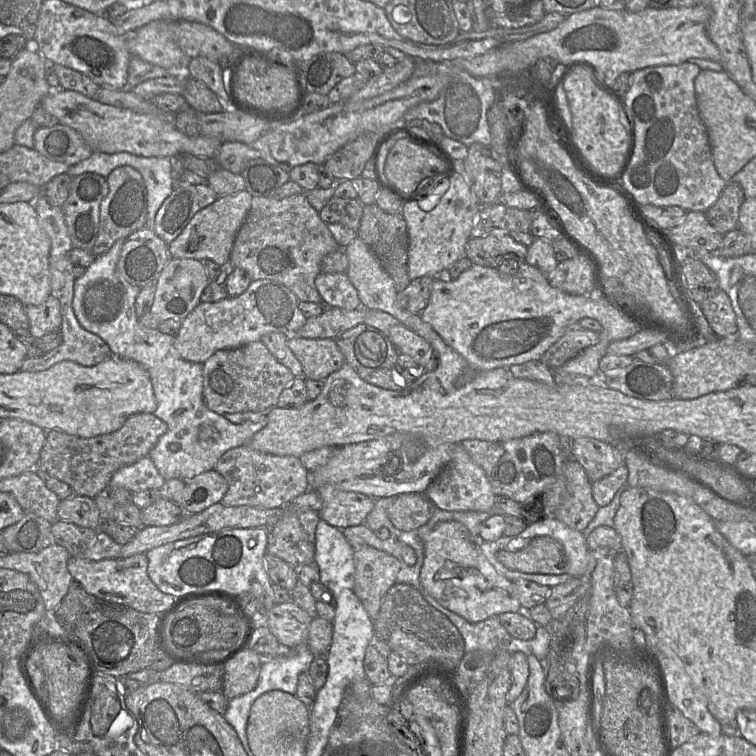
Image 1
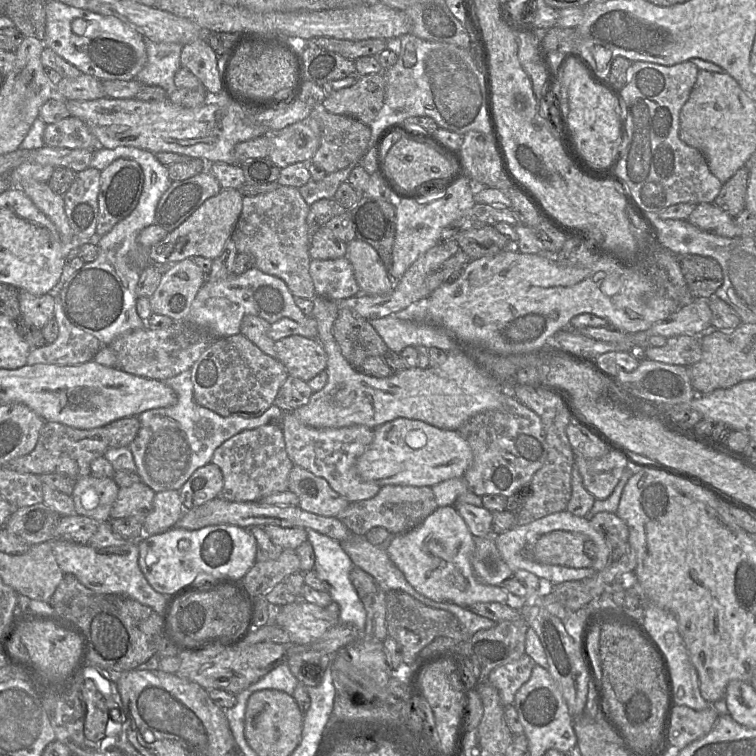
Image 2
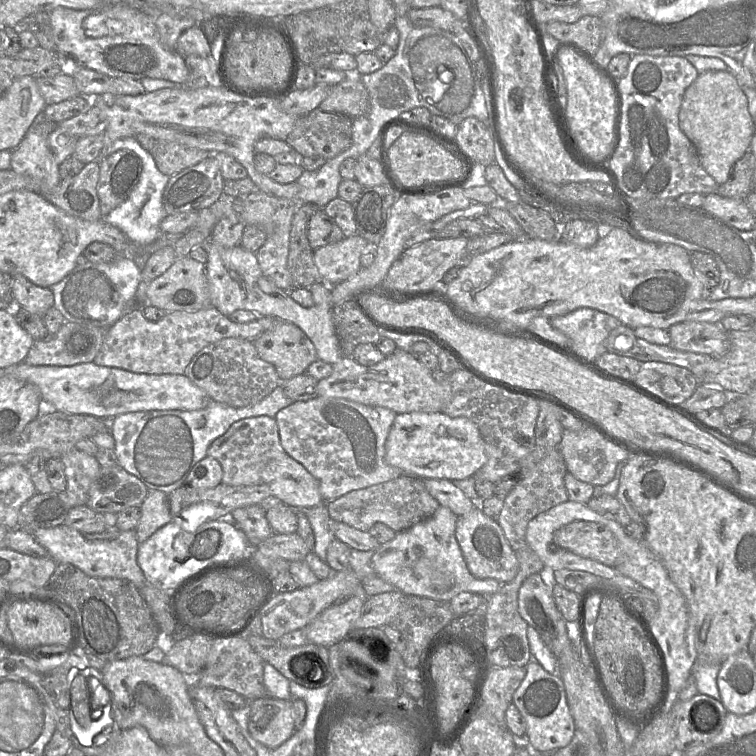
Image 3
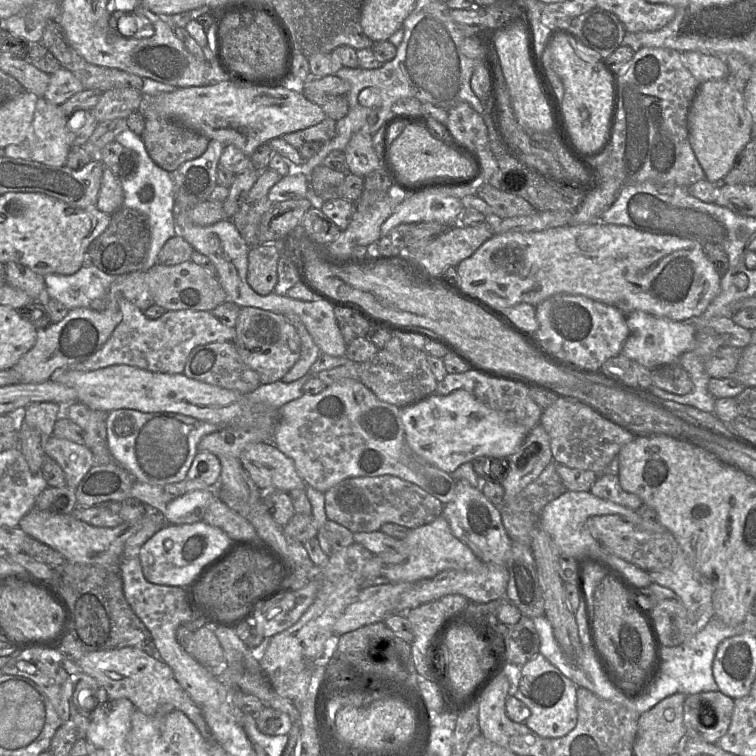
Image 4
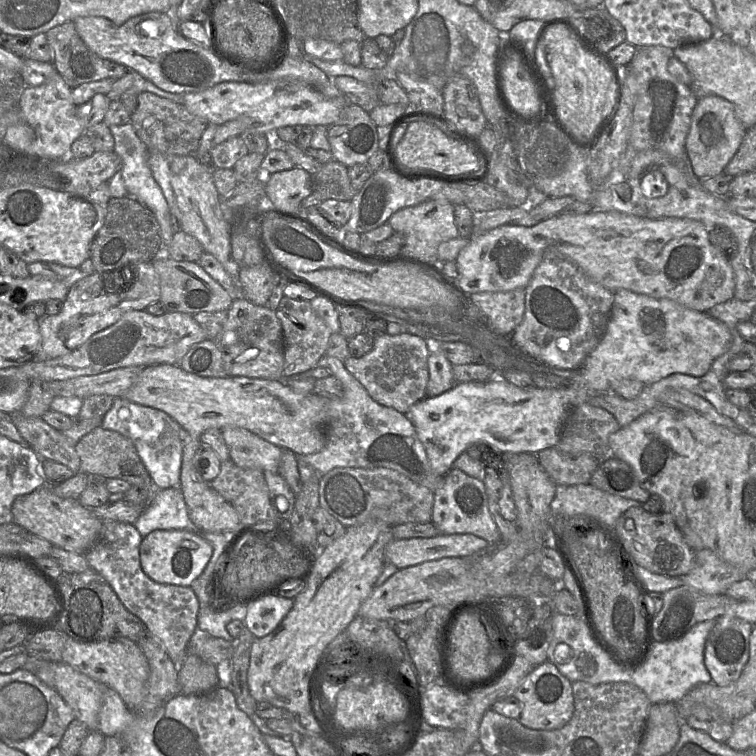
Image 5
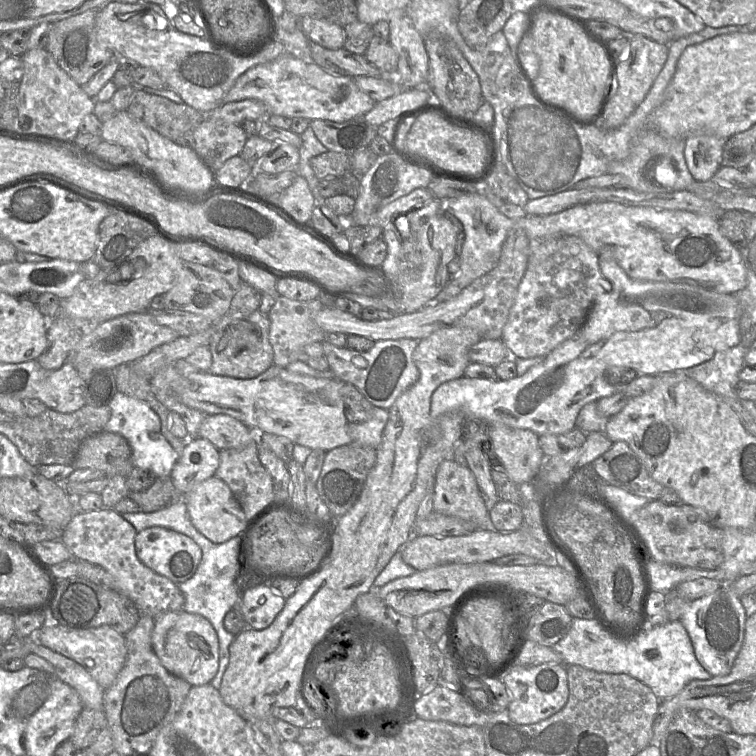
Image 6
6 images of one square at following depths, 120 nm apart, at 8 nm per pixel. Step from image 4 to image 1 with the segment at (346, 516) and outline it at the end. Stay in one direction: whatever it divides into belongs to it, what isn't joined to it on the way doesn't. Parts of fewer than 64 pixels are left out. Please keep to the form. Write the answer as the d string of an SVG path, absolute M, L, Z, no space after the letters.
M404 493L394 497L388 507L388 517L401 531L416 530L432 516L433 503L423 493Z

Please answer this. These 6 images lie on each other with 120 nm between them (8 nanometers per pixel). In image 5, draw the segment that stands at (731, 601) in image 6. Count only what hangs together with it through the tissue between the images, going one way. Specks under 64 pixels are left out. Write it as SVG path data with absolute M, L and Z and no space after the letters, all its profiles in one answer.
M718 619L706 641L704 662L712 682L727 686L741 675L749 660L753 625L740 619Z

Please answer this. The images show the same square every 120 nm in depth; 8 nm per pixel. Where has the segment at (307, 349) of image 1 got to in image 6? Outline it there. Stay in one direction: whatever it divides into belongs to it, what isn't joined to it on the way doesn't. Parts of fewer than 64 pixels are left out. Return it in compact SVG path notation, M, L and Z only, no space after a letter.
M259 310L243 317L223 316L213 325L210 341L212 365L210 373L236 379L252 379L274 365L274 352L269 340L270 320Z

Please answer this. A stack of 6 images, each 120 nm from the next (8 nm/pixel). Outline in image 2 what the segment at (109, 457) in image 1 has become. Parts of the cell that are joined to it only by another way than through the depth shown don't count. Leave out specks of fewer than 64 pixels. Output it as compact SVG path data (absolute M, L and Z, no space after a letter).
M128 417L128 418L119 419L119 420L113 421L105 426L93 428L93 429L77 429L77 428L73 428L73 427L58 423L58 422L45 422L40 431L37 444L36 444L35 448L33 449L33 451L27 455L24 455L22 457L15 459L10 464L8 464L7 467L2 467L2 468L9 468L9 469L12 469L12 470L20 472L20 473L31 473L31 474L36 474L38 476L40 476L42 474L48 474L48 473L57 473L57 474L64 475L64 476L70 478L71 480L75 481L81 477L90 475L92 462L95 459L97 459L98 457L104 456L105 452L108 451L109 449L128 447L130 445L130 443L137 436L139 429L140 429L140 421L139 421L138 417Z

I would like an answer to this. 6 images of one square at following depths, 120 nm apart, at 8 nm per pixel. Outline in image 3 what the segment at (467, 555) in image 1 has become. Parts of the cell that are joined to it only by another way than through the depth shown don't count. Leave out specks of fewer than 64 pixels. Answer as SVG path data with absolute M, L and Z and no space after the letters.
M440 506L431 517L398 532L394 539L380 545L372 558L374 571L407 596L447 602L462 592L492 596L502 584L471 574L456 537L457 521L458 516L450 508Z

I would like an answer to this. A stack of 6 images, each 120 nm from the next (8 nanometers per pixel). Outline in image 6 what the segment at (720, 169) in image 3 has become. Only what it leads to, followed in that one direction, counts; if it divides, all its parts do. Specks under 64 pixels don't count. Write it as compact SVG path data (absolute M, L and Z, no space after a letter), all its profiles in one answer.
M695 133L685 139L684 157L695 181L713 178L720 168L725 140L706 133Z

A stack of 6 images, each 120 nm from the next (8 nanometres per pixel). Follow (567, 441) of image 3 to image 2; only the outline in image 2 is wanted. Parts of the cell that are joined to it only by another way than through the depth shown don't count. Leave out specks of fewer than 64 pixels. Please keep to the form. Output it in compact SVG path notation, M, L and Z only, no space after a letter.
M611 448L600 458L589 459L575 455L574 459L574 465L579 470L584 487L599 500L611 495L627 464L626 455Z

